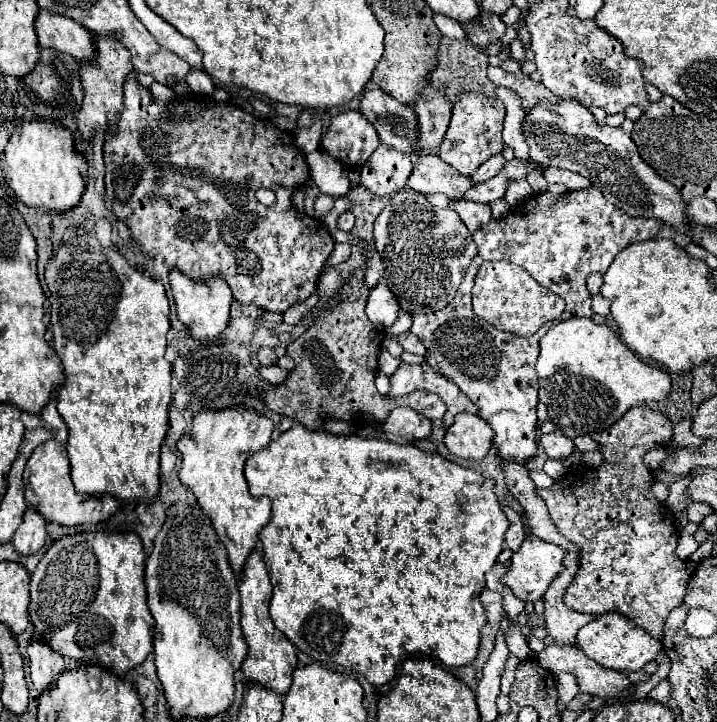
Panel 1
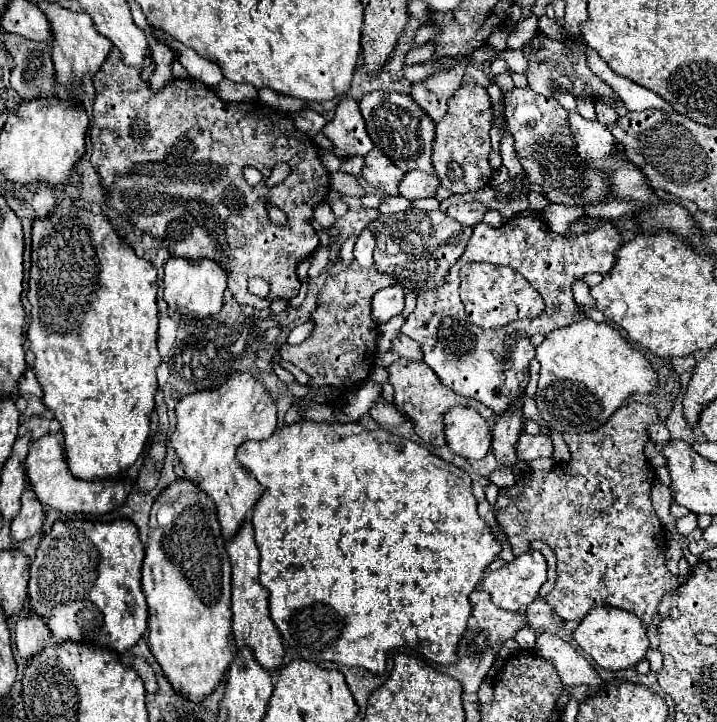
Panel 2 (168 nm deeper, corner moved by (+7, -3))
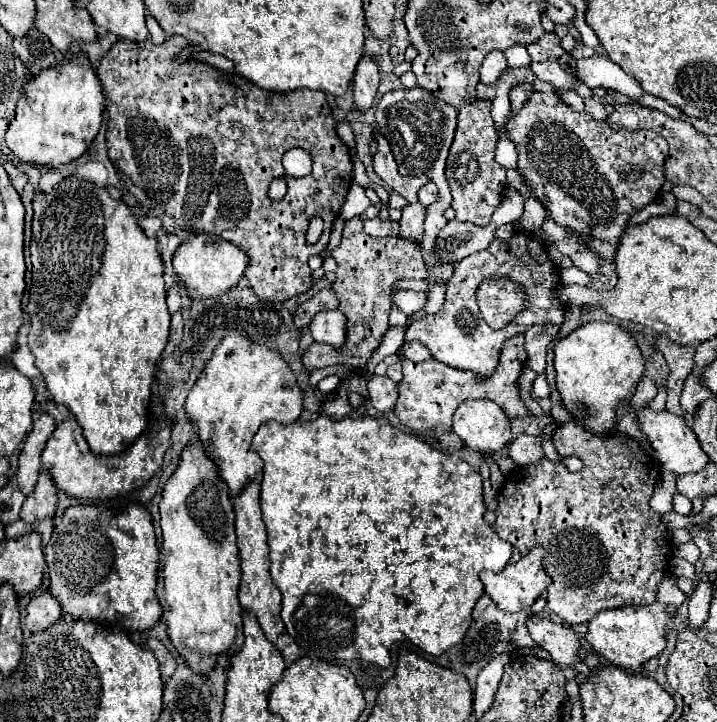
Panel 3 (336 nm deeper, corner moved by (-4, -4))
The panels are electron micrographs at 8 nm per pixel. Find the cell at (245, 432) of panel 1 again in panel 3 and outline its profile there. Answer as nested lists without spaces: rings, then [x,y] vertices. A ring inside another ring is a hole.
[[[232,330],[214,350],[206,370],[192,386],[184,408],[188,420],[198,426],[204,452],[208,444],[208,456],[216,462],[234,498],[240,496],[246,484],[262,476],[262,460],[250,448],[256,430],[268,420],[280,424],[296,422],[302,412],[302,390],[288,364],[274,350],[250,342],[244,334]]]

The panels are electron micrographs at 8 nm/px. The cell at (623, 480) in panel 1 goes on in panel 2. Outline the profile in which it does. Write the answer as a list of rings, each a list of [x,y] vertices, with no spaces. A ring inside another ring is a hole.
[[[629,401],[597,431],[591,433],[565,433],[565,443],[571,451],[571,461],[555,465],[549,471],[533,471],[521,475],[521,479],[499,491],[495,503],[495,519],[503,529],[507,543],[515,557],[525,553],[533,541],[547,543],[557,557],[557,581],[545,601],[563,621],[579,621],[593,607],[619,607],[639,615],[649,625],[661,597],[667,589],[677,587],[677,577],[665,567],[665,531],[651,505],[651,481],[655,471],[643,455],[643,447],[649,439],[647,427],[659,421],[657,411],[649,405]]]

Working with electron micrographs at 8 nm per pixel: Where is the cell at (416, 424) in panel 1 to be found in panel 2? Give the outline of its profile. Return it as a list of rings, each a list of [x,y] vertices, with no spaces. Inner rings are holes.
[[[379,397],[373,405],[369,415],[373,417],[373,421],[377,421],[379,425],[399,425],[405,421],[405,417],[397,411],[395,405],[389,405],[383,397]]]

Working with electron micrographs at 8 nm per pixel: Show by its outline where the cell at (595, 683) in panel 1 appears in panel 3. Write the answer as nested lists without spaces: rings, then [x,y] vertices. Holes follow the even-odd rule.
[[[532,616],[528,620],[528,630],[534,642],[544,648],[552,660],[560,666],[574,666],[580,662],[580,640],[574,630],[566,624],[554,622],[550,618]]]

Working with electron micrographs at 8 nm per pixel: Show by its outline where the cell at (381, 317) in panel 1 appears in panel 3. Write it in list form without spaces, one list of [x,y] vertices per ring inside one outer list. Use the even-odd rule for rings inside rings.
[[[396,290],[392,292],[392,306],[402,310],[406,316],[418,312],[426,302],[426,292],[414,292],[414,290]]]

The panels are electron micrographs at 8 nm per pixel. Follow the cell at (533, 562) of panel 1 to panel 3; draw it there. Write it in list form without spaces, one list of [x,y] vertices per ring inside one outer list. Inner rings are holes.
[[[532,548],[524,558],[520,558],[516,564],[508,564],[498,574],[494,574],[494,572],[482,572],[480,580],[484,584],[484,592],[504,612],[518,612],[518,610],[530,608],[536,602],[536,598],[552,584],[552,578],[546,574],[546,570],[542,566],[544,556],[546,556],[544,548]]]

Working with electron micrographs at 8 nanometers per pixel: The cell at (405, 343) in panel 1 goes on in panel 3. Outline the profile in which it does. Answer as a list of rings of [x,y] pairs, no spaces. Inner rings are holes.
[[[418,340],[406,342],[402,346],[402,354],[404,354],[404,358],[408,358],[412,362],[424,362],[424,360],[430,358],[430,350],[422,342],[418,342]]]

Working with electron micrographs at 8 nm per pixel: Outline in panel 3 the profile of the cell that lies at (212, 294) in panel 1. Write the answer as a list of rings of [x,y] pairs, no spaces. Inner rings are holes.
[[[204,234],[190,238],[188,242],[180,244],[180,248],[174,252],[174,272],[184,282],[184,288],[188,290],[188,296],[192,300],[222,296],[230,288],[238,286],[246,270],[246,264],[248,264],[246,254],[240,248],[236,248],[232,242]]]

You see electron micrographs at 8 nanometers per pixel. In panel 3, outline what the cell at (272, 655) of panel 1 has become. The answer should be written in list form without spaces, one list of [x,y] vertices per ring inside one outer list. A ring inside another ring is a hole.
[[[254,480],[248,484],[242,494],[234,500],[234,512],[236,512],[236,536],[238,536],[238,548],[240,548],[240,566],[242,566],[242,582],[240,582],[240,592],[238,600],[244,612],[252,614],[262,630],[264,636],[276,644],[280,634],[286,630],[282,616],[280,616],[280,600],[282,594],[274,586],[270,578],[270,558],[268,558],[268,544],[266,544],[266,526],[262,522],[262,512],[260,512],[260,480]]]

